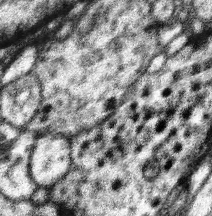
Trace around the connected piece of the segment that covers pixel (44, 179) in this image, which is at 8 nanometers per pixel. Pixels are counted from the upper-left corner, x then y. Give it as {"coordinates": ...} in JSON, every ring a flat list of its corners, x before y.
{"coordinates":[[41,134,32,148,29,161,30,177,39,188,57,184,72,167,72,143,69,136]]}

